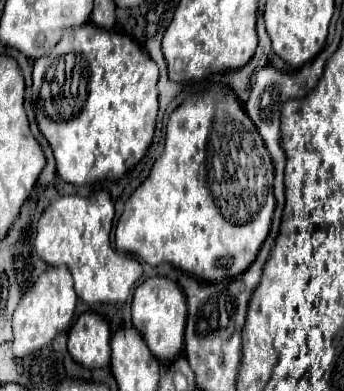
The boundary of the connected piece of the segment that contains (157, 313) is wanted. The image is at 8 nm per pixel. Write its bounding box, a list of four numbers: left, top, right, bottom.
[132,276,186,364]

